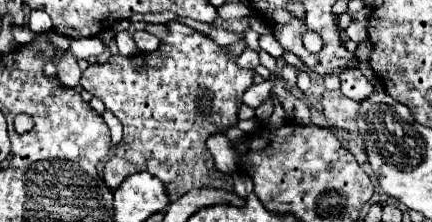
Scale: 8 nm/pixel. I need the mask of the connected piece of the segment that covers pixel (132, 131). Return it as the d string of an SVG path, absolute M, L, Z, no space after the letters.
M169 21L167 27L169 27L169 37L161 41L161 47L159 47L157 51L153 51L153 53L139 53L139 55L133 55L133 57L115 55L115 57L111 57L111 59L109 59L107 63L103 63L103 65L89 65L87 71L83 71L83 75L81 75L81 81L79 81L81 87L83 87L85 91L89 91L91 95L103 99L105 107L111 109L111 111L119 117L119 121L123 123L123 139L121 139L121 143L117 145L115 155L105 163L105 183L107 183L111 189L117 189L117 187L121 185L121 181L123 181L127 175L137 173L137 171L147 171L147 173L159 177L159 179L165 183L165 187L171 191L171 201L177 201L183 193L187 193L187 191L191 191L191 189L215 187L215 189L225 189L225 191L231 193L231 191L233 191L233 177L231 177L229 173L223 173L223 171L219 171L219 169L215 167L213 155L209 153L209 149L207 149L207 145L205 145L205 139L207 139L209 135L213 135L217 129L227 129L227 127L231 127L231 125L237 123L237 111L239 111L239 105L241 105L241 95L253 85L255 71L253 71L253 69L241 69L241 67L237 65L237 57L231 59L231 55L227 55L227 47L217 45L217 43L215 43L209 35L205 35L205 33L201 33L201 31L197 31L197 29L191 29L191 27L187 27L187 25L181 25L179 21Z

